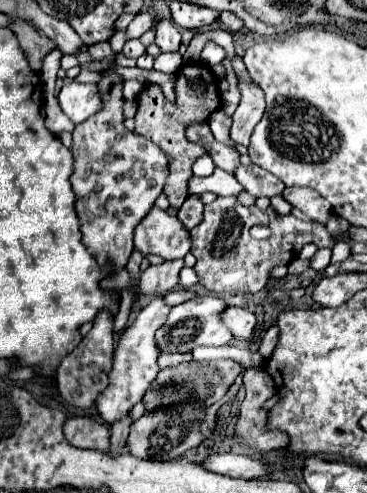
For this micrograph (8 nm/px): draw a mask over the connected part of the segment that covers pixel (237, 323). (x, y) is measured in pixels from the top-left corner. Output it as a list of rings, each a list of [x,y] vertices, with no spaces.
[[[230,307],[222,313],[222,319],[234,333],[236,341],[248,341],[256,329],[256,317],[246,307]]]

